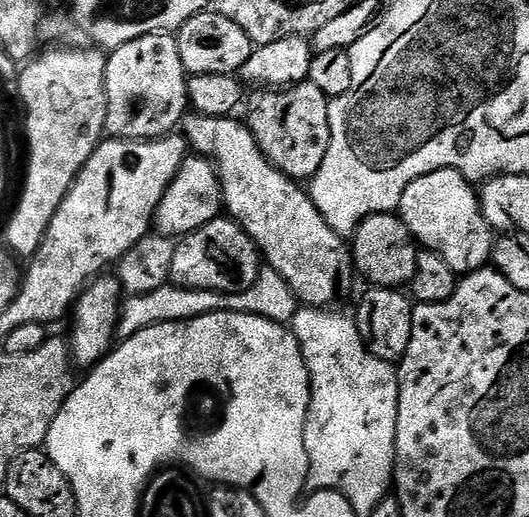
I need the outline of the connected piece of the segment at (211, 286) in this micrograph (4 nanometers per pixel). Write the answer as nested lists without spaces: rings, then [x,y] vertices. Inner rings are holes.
[[[218,216],[203,228],[185,235],[176,243],[169,282],[183,290],[210,290],[216,294],[242,294],[250,290],[263,269],[261,250],[240,224]]]

